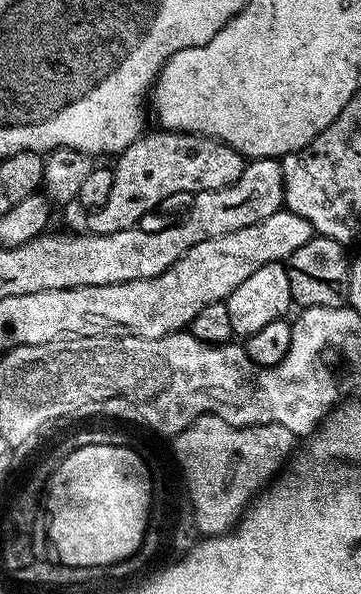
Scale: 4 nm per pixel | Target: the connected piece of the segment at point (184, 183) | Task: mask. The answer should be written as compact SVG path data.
M154 130L140 135L114 160L115 176L109 201L88 214L91 216L87 219L86 230L90 234L108 235L132 230L146 211L153 210L158 203L174 195L183 195L186 191L198 193L221 189L225 185L233 185L233 181L241 177L245 166L244 155L220 139L191 135L187 131Z

